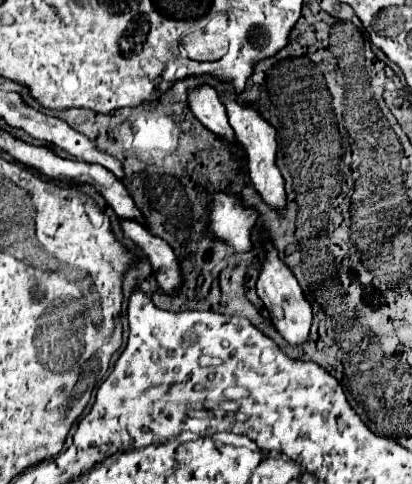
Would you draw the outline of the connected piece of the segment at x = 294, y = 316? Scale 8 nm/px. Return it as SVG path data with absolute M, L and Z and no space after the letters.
M268 250L266 262L260 270L258 276L258 296L262 298L264 306L270 312L272 324L278 330L278 334L284 338L284 342L288 342L290 346L300 346L310 338L310 326L312 326L312 306L306 300L302 288L298 286L294 274L282 266L282 260L278 260L278 256L274 256L274 252Z

